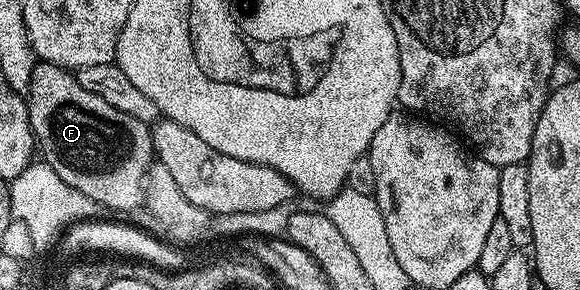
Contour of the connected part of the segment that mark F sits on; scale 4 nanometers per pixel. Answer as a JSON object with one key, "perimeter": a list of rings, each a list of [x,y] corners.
{"perimeter":[[[38,61],[34,65],[27,91],[27,105],[40,157],[48,166],[55,168],[55,172],[59,172],[59,180],[67,180],[71,188],[79,188],[79,192],[95,200],[98,207],[135,212],[142,209],[145,201],[145,176],[155,161],[153,131],[146,123],[135,120],[135,116],[127,116],[127,112],[111,108],[103,96],[87,92],[87,88],[79,84],[76,73],[50,62]]]}

